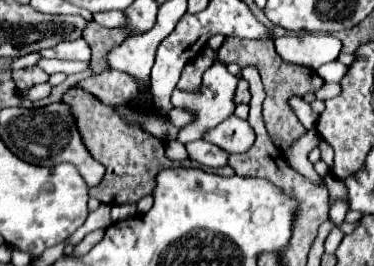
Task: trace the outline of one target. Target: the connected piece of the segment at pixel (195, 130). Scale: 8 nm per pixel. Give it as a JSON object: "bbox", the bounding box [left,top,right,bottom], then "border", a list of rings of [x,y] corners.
{"bbox":[173,62,237,144],"border":[[[215,62],[203,76],[203,86],[197,94],[185,94],[181,90],[175,90],[173,92],[173,106],[179,106],[179,108],[187,108],[193,116],[195,116],[195,122],[191,122],[189,126],[181,128],[179,134],[177,134],[177,140],[181,144],[187,144],[187,142],[193,142],[197,138],[201,138],[201,134],[209,128],[215,128],[217,124],[221,124],[223,120],[227,120],[233,110],[235,110],[235,102],[233,102],[233,96],[235,96],[235,88],[237,88],[237,78],[233,74],[229,74],[227,66],[223,62]]]}

